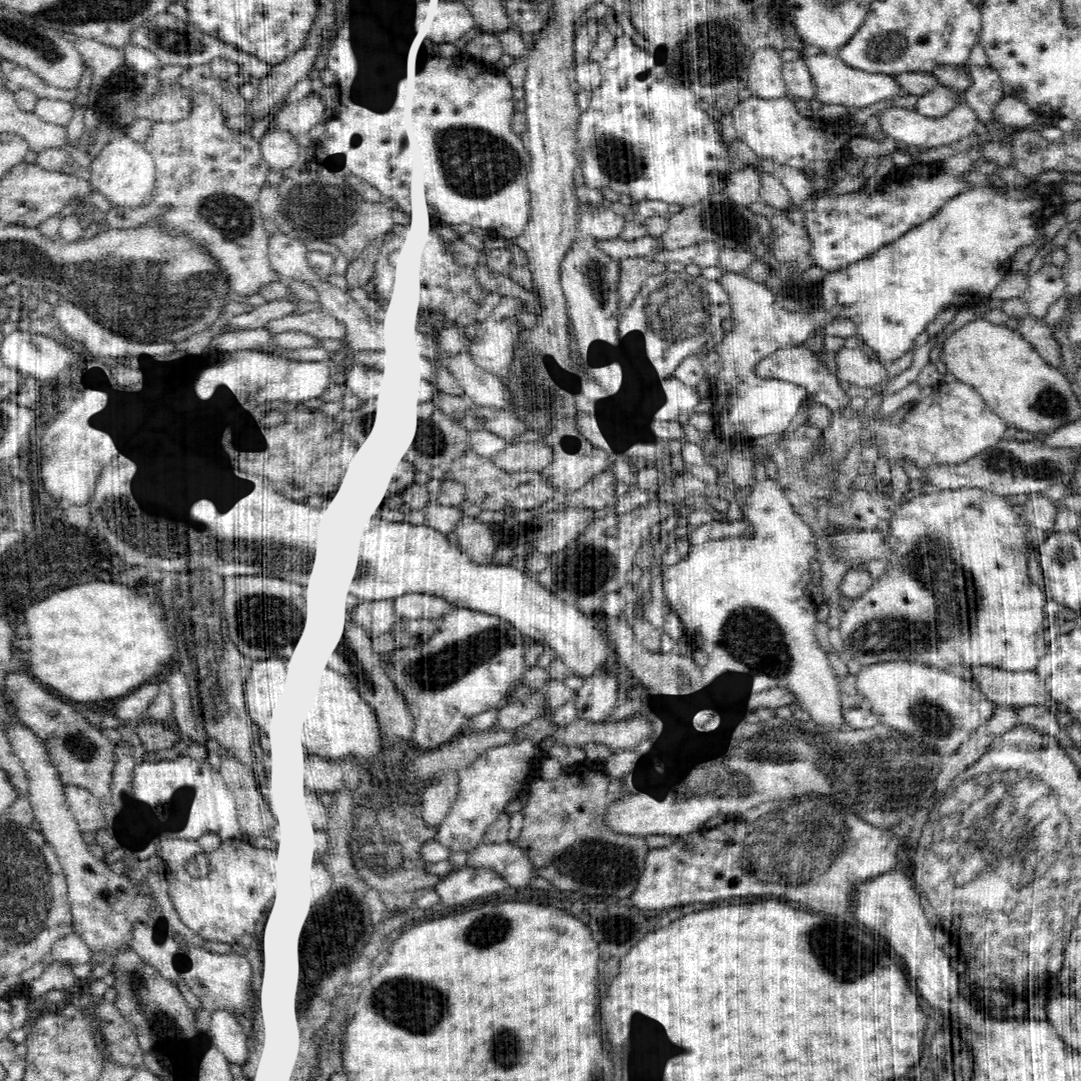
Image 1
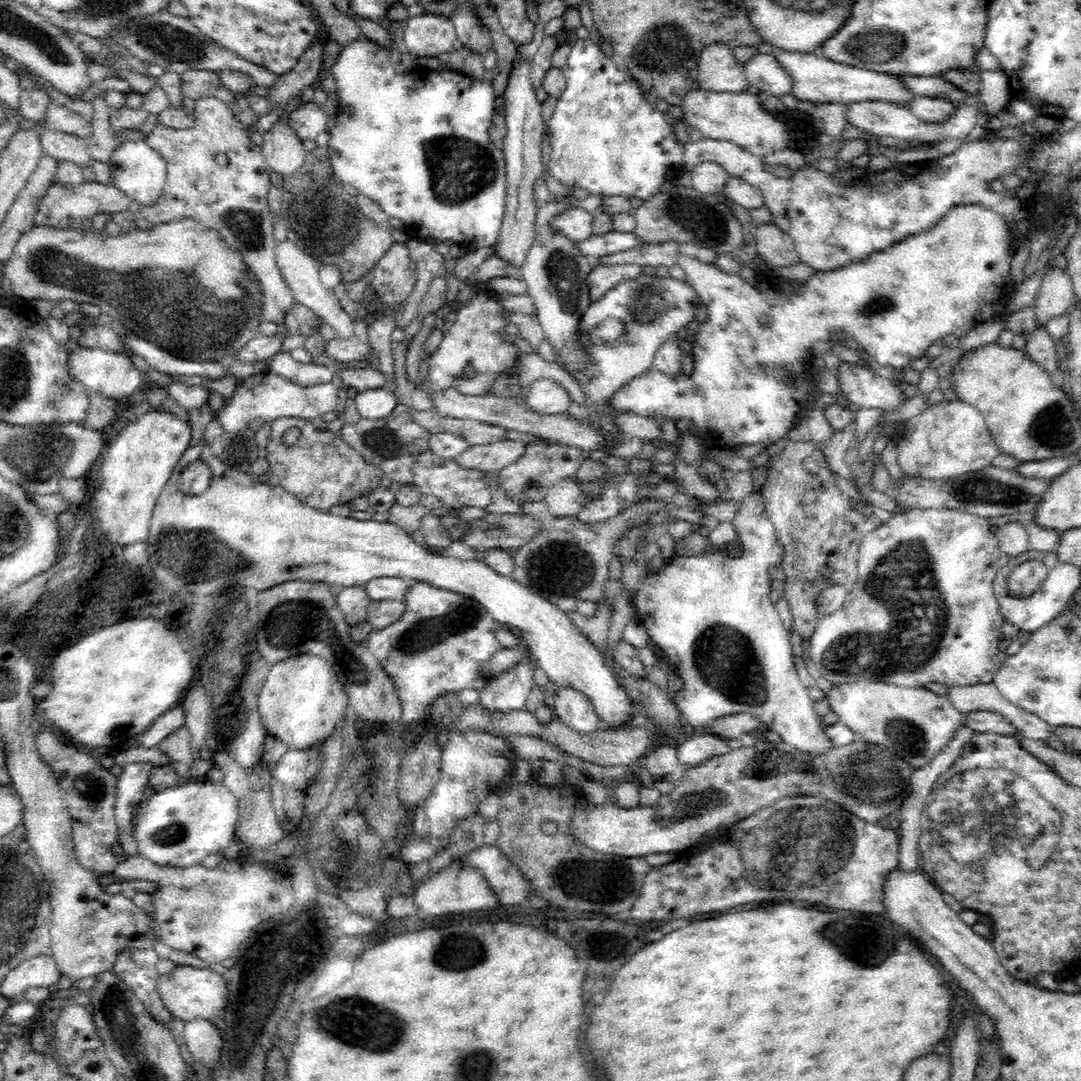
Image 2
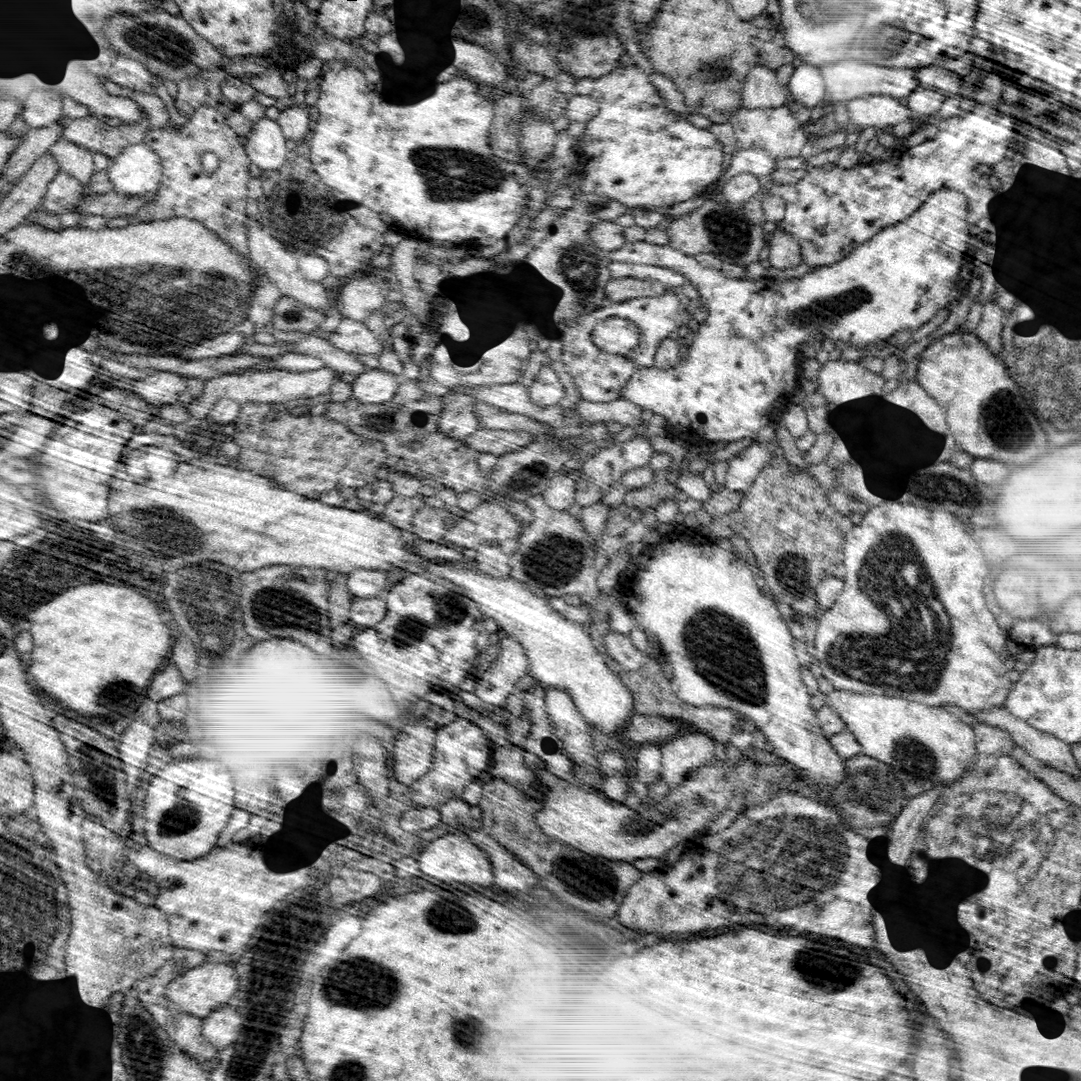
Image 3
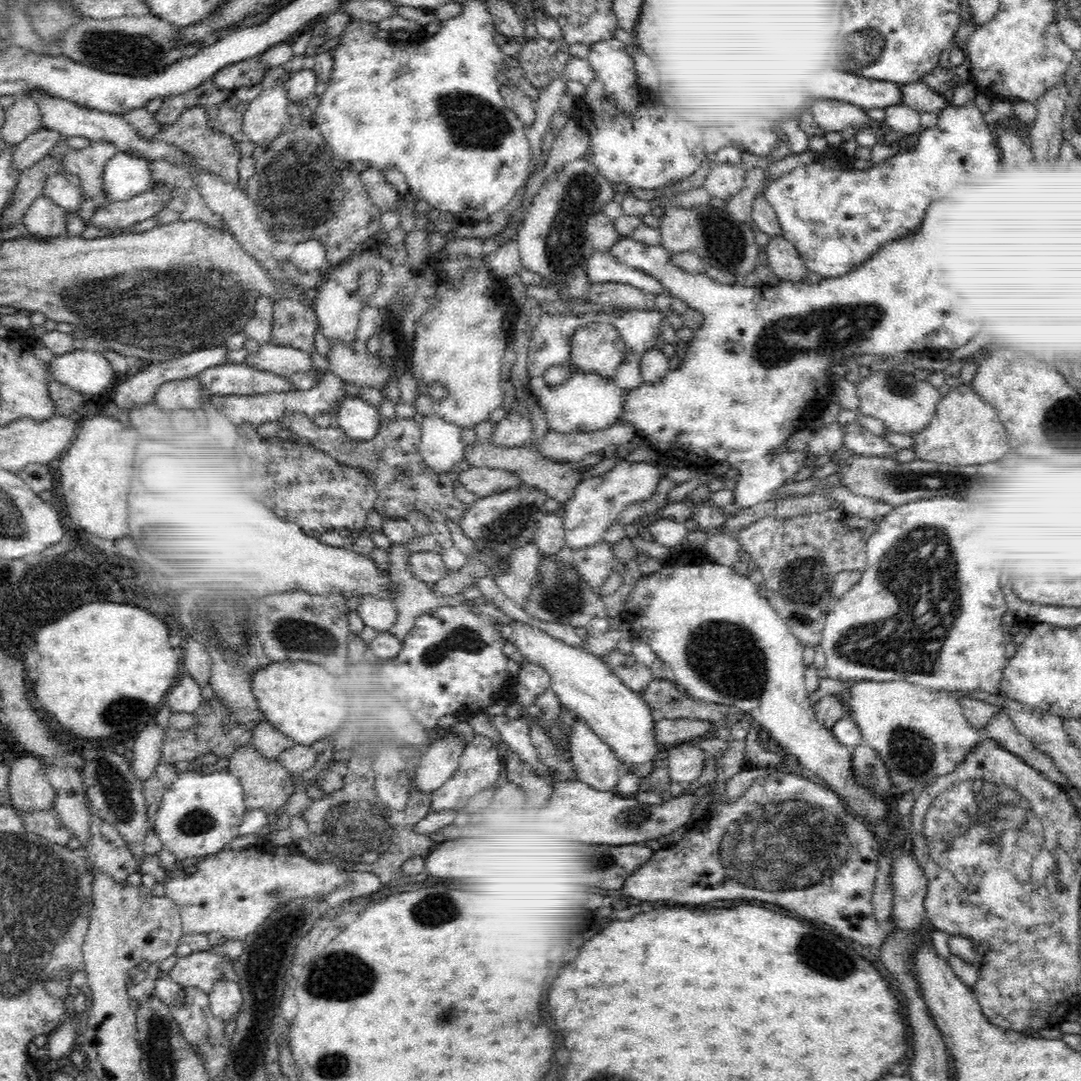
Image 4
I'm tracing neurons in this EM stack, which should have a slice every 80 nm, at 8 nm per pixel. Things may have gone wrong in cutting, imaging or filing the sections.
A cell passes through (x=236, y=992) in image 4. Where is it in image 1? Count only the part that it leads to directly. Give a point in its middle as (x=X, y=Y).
(x=226, y=1028)

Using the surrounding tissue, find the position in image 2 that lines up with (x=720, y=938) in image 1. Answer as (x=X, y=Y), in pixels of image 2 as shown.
(x=733, y=941)

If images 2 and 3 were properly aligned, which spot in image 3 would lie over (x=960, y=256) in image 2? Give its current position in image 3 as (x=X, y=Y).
(x=930, y=240)

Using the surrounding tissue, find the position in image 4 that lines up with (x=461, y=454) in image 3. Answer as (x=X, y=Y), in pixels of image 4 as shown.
(x=447, y=496)

